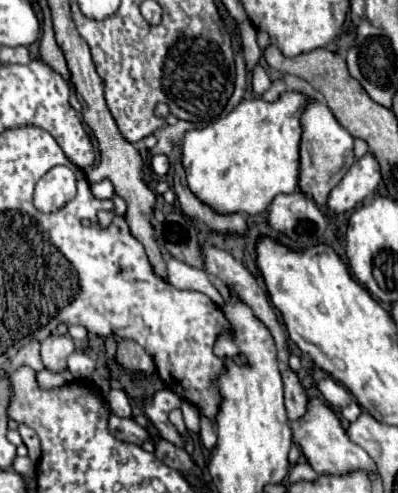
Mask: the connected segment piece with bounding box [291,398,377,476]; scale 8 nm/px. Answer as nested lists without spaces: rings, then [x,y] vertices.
[[[311,398],[307,404],[307,412],[301,420],[293,422],[293,438],[301,444],[301,450],[305,454],[305,458],[309,460],[309,464],[313,466],[313,470],[317,474],[333,474],[333,476],[343,476],[343,474],[351,474],[357,470],[365,470],[365,472],[377,472],[375,462],[371,460],[371,456],[357,444],[353,444],[343,426],[341,420],[337,418],[337,414],[319,398]]]

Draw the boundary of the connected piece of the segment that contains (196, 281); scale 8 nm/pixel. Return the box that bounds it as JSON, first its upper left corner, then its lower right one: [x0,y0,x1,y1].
[167,258,225,306]

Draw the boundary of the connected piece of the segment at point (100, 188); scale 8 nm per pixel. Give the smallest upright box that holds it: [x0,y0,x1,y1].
[91,180,113,200]

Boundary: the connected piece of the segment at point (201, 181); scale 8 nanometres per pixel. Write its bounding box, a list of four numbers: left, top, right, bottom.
[181,92,307,216]

